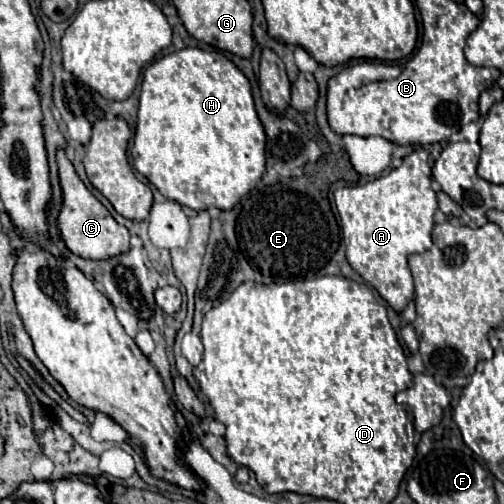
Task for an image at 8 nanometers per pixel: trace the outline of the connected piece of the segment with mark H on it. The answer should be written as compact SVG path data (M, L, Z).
M186 47L182 51L174 51L170 55L164 55L156 61L152 61L146 71L143 72L141 81L141 93L138 105L138 125L134 130L134 145L132 145L132 157L134 157L134 167L138 169L138 173L142 173L152 185L156 185L156 189L172 201L178 201L180 205L186 205L190 209L208 209L212 205L216 205L218 209L232 209L238 199L242 195L246 195L264 175L264 145L266 145L266 135L264 135L264 127L256 115L254 109L254 101L252 101L252 91L250 91L250 81L246 79L246 75L220 51L204 51L198 47Z

